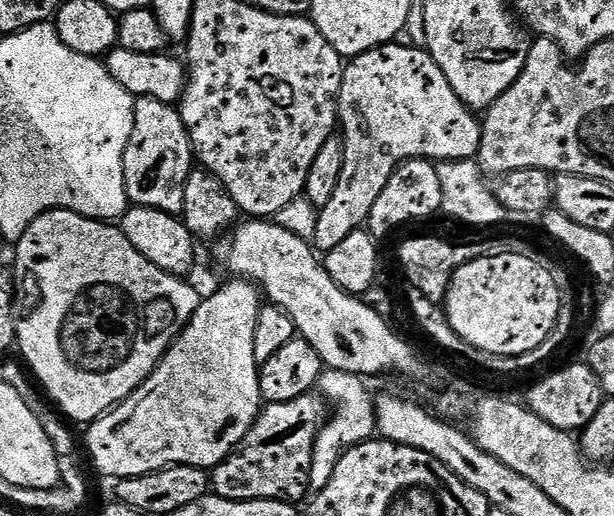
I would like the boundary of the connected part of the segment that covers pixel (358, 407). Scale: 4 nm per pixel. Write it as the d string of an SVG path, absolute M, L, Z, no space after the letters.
M330 368L320 375L319 395L328 401L332 409L327 424L314 442L314 454L310 466L310 489L313 493L320 492L322 486L330 482L330 477L334 474L334 466L338 466L340 459L354 445L363 444L365 440L371 440L377 435L376 401L373 393L368 393L368 388L364 384L367 383L361 377L350 374L346 370Z

